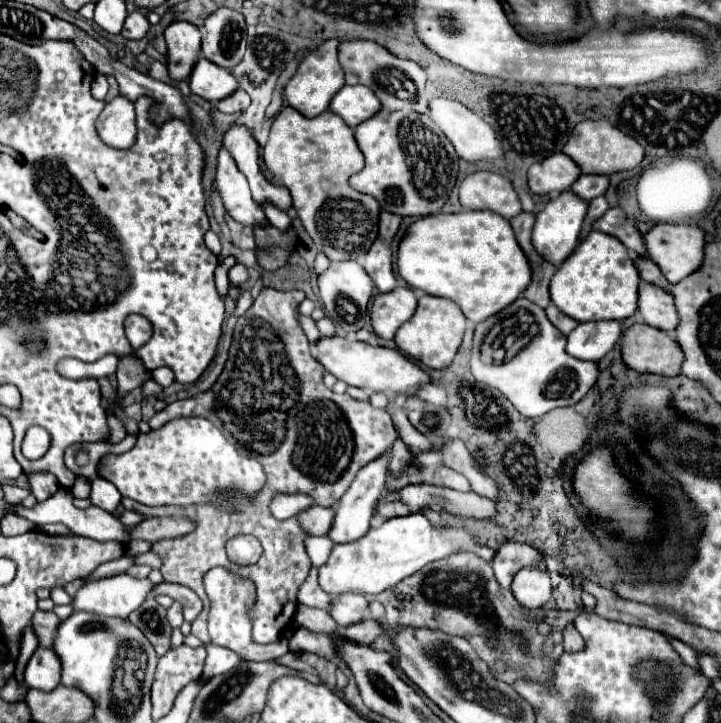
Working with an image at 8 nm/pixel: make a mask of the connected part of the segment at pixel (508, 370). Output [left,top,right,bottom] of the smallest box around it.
[470,296,598,418]

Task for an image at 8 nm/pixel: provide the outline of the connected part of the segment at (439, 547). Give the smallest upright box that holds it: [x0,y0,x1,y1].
[318,512,494,594]

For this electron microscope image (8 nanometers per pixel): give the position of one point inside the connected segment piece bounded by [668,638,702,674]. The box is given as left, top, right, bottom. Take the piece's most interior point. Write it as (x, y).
(686, 653)

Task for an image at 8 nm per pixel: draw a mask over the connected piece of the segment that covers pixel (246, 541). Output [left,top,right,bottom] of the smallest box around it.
[226,536,258,566]

